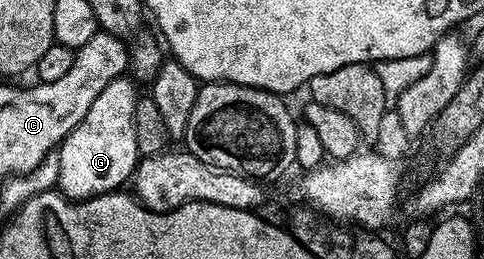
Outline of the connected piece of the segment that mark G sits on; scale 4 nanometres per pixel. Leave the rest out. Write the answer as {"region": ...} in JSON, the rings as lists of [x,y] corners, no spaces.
{"region":[[[130,77],[109,83],[100,97],[92,101],[92,109],[84,113],[84,121],[62,140],[56,152],[60,161],[57,190],[67,199],[77,201],[107,195],[109,191],[125,188],[133,180],[140,158],[136,145],[136,105],[140,98],[137,86]]]}

